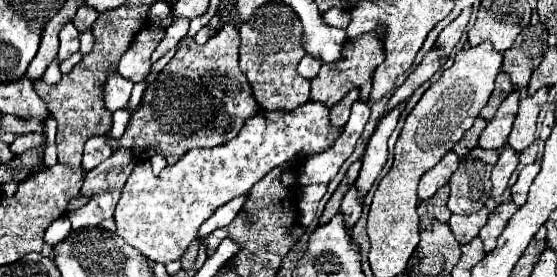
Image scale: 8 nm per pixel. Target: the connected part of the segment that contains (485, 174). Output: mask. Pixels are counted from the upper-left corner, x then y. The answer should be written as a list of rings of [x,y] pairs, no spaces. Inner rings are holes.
[[[474,147],[460,159],[458,169],[450,177],[448,209],[456,215],[470,215],[484,207],[490,197],[490,173],[498,161],[496,149]]]

